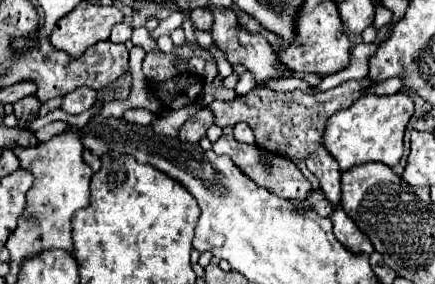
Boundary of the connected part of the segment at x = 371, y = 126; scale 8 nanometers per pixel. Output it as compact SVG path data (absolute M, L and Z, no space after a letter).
M367 94L359 98L351 108L333 114L327 122L323 142L331 156L339 162L341 170L347 170L365 162L381 162L385 166L397 166L403 156L403 132L411 116L415 114L413 100L399 94Z

